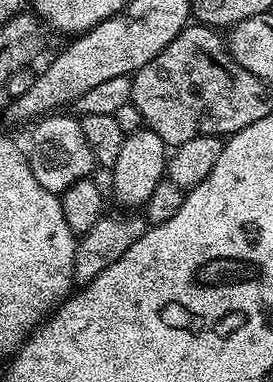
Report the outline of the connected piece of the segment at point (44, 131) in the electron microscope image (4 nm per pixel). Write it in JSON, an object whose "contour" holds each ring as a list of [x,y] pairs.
{"contour":[[[53,112],[39,119],[31,127],[32,147],[27,147],[26,150],[34,180],[38,180],[42,188],[57,196],[63,194],[66,188],[70,188],[70,184],[89,177],[97,169],[94,152],[90,152],[90,144],[86,144],[86,136],[82,136],[80,118],[70,118],[62,113],[66,112]]]}

